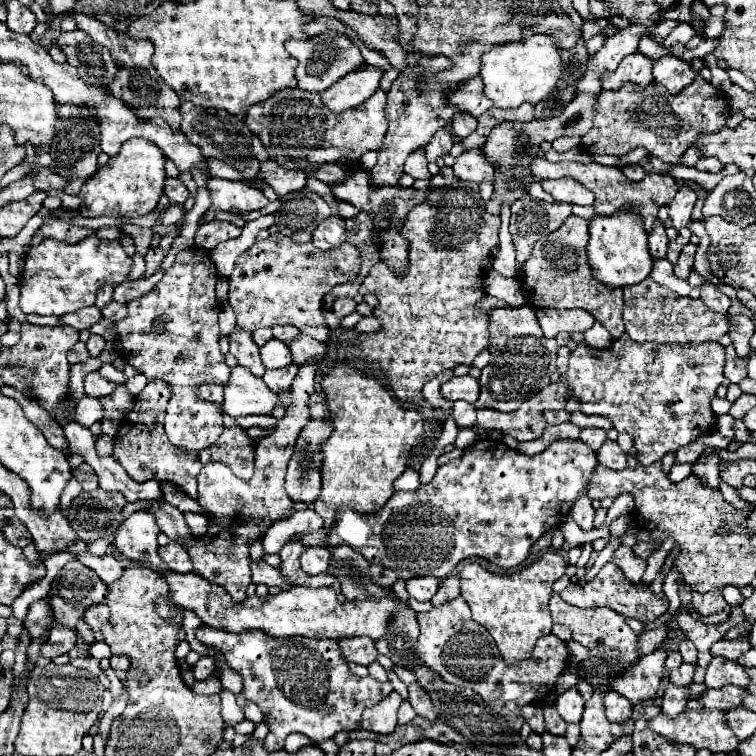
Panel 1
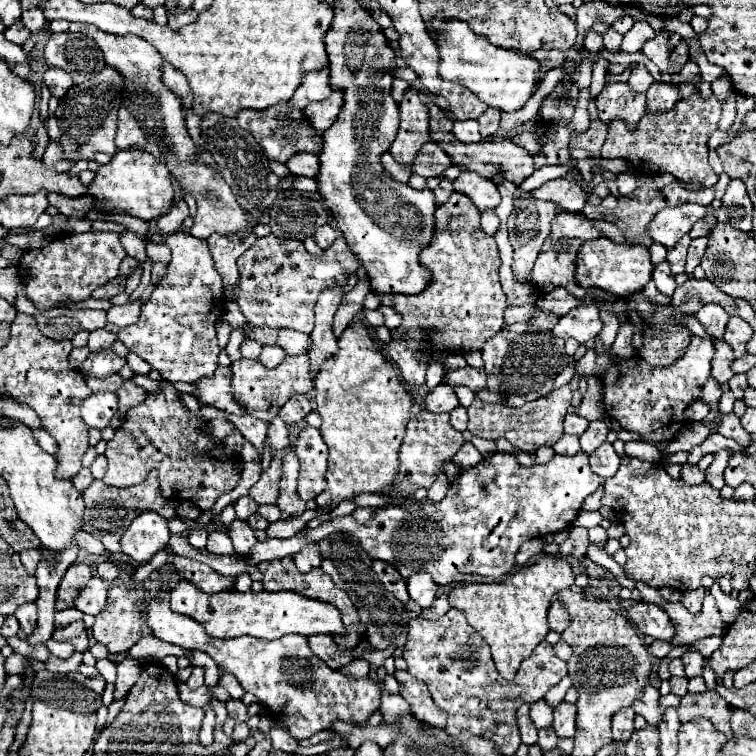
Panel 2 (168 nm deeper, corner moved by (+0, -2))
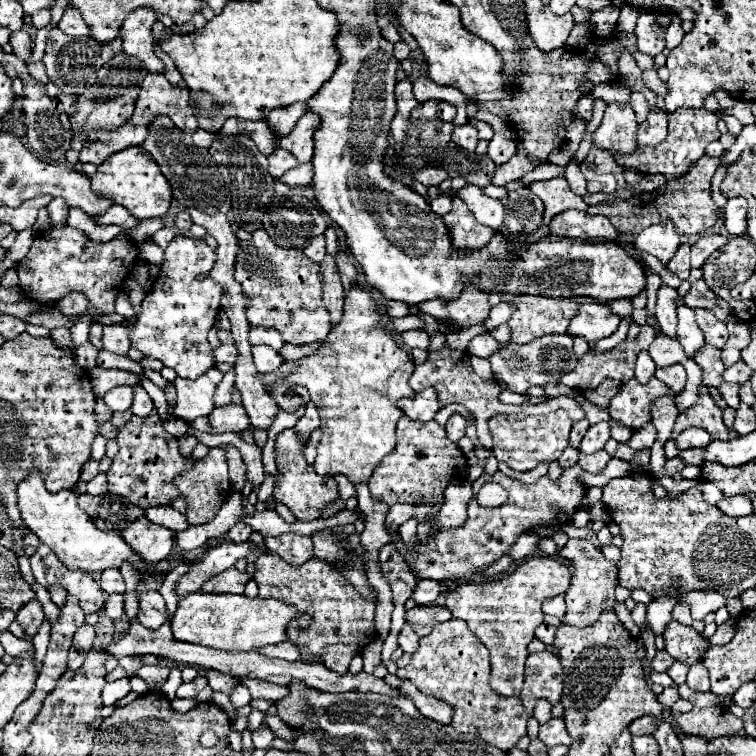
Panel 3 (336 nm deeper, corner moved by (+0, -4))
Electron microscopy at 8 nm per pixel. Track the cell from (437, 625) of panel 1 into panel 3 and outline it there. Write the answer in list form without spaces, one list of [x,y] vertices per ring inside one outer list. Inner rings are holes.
[[[448,620],[436,624],[428,636],[420,638],[420,648],[418,652],[412,654],[412,662],[406,668],[400,668],[396,676],[400,680],[410,680],[424,694],[452,704],[454,706],[452,726],[458,732],[478,736],[488,744],[508,752],[516,746],[516,742],[522,736],[526,736],[526,722],[534,712],[536,700],[546,698],[550,704],[556,704],[562,696],[560,660],[552,652],[538,652],[538,654],[530,654],[528,662],[532,662],[526,666],[528,686],[522,690],[522,694],[512,698],[498,696],[496,692],[492,692],[488,682],[490,678],[488,650],[468,630],[464,620]]]

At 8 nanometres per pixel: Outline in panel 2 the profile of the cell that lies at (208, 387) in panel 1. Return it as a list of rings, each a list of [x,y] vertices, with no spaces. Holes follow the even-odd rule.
[[[158,380],[158,384],[160,390],[148,392],[148,398],[140,406],[128,410],[124,424],[116,430],[116,436],[108,440],[108,472],[104,476],[104,484],[116,488],[136,486],[142,484],[152,470],[156,470],[166,498],[190,500],[206,512],[220,494],[234,490],[240,482],[240,460],[224,450],[222,440],[210,436],[209,422],[188,410],[172,382]]]

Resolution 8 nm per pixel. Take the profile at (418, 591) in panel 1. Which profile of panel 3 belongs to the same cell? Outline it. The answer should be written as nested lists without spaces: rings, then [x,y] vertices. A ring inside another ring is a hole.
[[[418,580],[412,592],[412,600],[416,600],[416,604],[420,606],[430,606],[432,602],[436,602],[438,596],[440,596],[440,584],[436,584],[436,580]]]

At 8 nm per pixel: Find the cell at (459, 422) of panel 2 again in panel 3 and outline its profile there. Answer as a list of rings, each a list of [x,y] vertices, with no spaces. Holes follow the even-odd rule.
[[[452,414],[444,428],[446,428],[446,436],[448,436],[452,442],[458,442],[458,440],[466,434],[466,420],[464,420],[460,414]]]

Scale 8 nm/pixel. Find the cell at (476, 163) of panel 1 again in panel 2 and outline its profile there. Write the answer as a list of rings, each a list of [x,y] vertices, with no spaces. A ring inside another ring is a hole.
[[[462,170],[460,176],[454,180],[454,190],[466,194],[478,210],[492,210],[500,204],[500,194],[496,184],[490,178],[484,178],[472,170]]]

